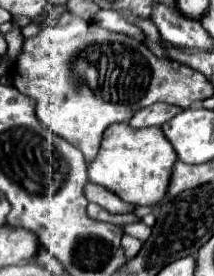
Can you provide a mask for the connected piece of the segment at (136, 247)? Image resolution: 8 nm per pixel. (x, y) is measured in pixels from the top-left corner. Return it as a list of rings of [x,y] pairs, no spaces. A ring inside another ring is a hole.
[[[124,235],[124,237],[122,237],[122,251],[124,251],[126,259],[136,257],[138,251],[140,251],[140,247],[142,247],[142,243],[140,243],[138,239],[134,239],[134,237],[130,237],[130,235]]]

